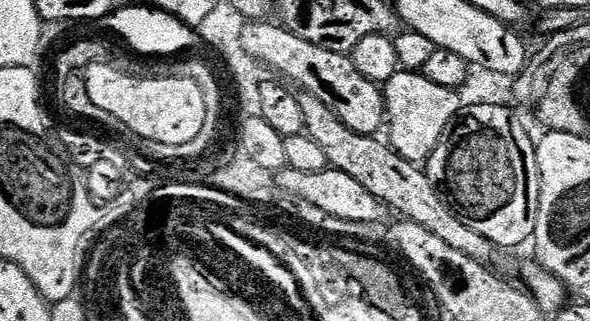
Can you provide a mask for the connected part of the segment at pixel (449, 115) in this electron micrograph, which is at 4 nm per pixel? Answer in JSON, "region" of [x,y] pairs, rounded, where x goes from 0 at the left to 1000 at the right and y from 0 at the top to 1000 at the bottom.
{"region":[[[678,221],[653,255],[656,371],[663,427],[659,449],[686,495],[717,508],[729,492],[768,380],[780,361],[778,290],[729,255],[715,224]]]}

